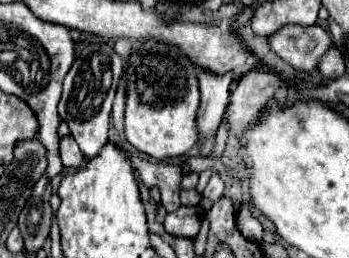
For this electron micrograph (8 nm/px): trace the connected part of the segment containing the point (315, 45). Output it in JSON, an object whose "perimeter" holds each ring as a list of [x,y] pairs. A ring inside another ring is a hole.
{"perimeter":[[[319,25],[285,27],[269,37],[269,45],[283,61],[303,73],[315,73],[321,57],[333,47],[331,35]]]}

